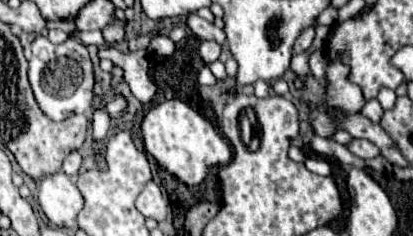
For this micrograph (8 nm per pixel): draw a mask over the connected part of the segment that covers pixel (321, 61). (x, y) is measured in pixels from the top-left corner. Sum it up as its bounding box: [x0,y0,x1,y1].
[309,52,327,82]

